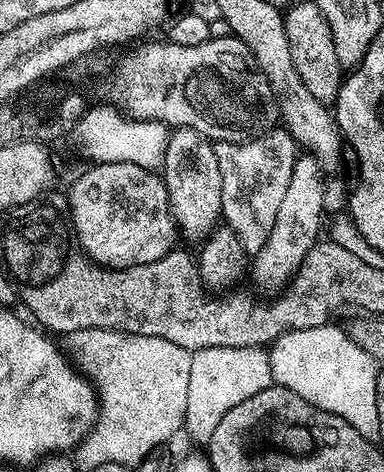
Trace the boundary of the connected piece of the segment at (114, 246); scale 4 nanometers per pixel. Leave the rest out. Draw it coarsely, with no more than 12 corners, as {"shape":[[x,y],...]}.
{"shape":[[93,164],[67,190],[80,248],[105,269],[177,248],[159,172]]}

